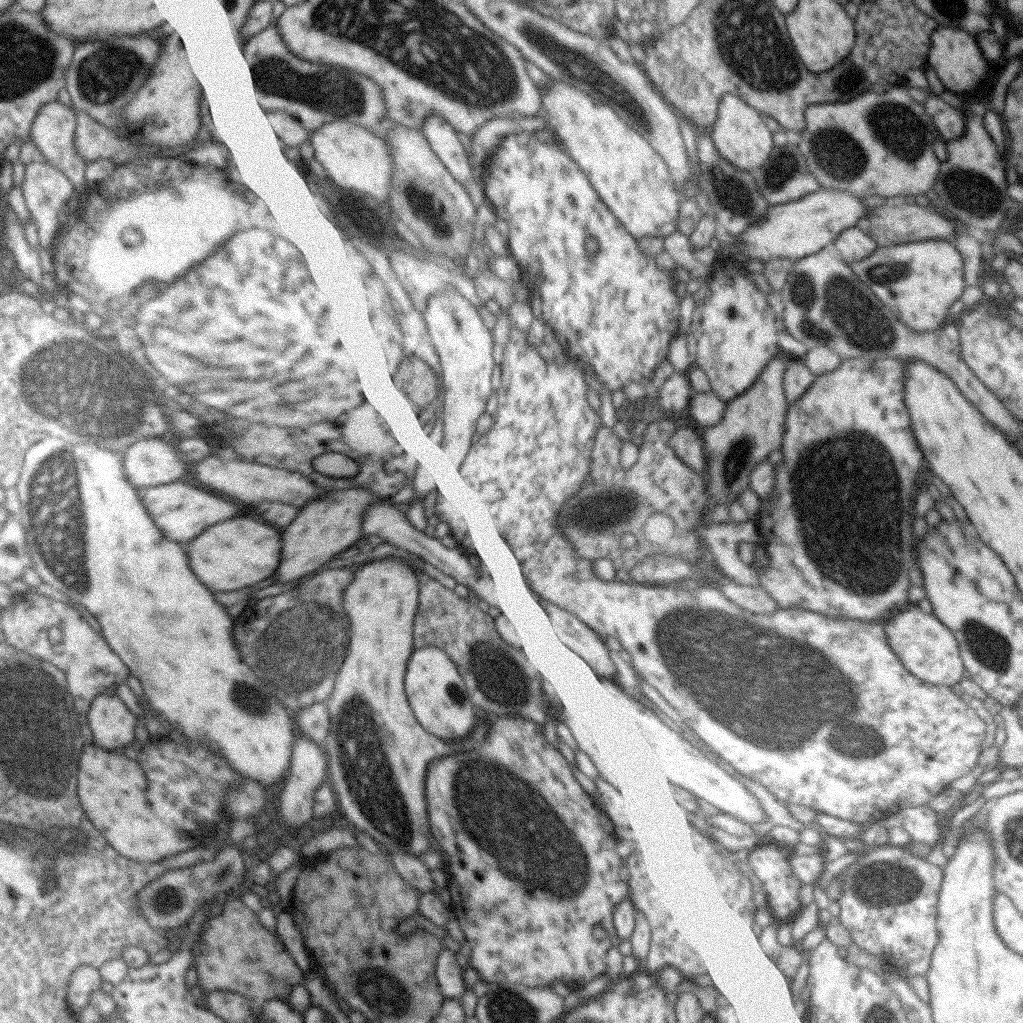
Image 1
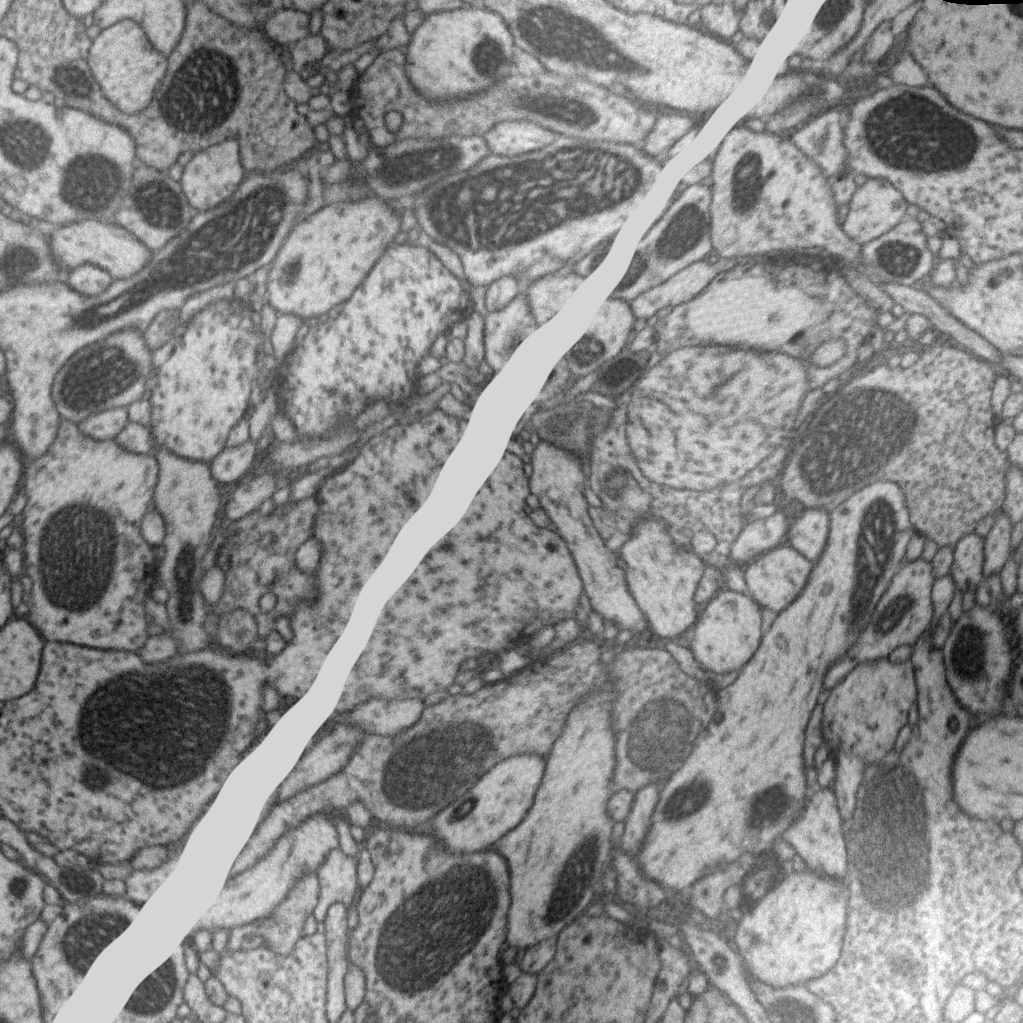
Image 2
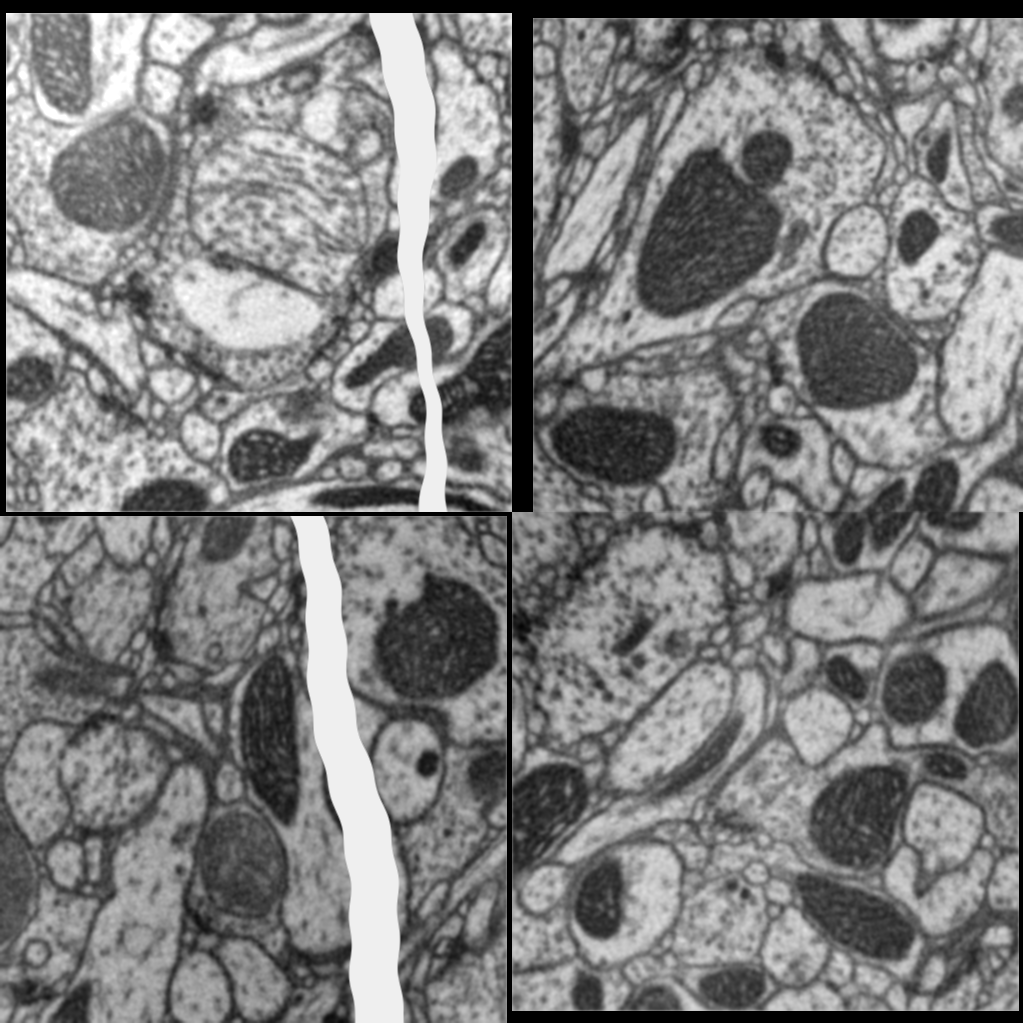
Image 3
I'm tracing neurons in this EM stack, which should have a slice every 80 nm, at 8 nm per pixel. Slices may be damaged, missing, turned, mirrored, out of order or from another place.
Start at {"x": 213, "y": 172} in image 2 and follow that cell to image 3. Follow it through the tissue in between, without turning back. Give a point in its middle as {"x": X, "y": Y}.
{"x": 818, "y": 722}

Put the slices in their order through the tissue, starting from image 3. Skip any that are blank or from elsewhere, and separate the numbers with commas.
3, 1, 2

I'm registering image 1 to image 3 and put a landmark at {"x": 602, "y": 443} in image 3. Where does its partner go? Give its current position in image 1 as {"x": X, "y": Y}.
{"x": 596, "y": 515}

